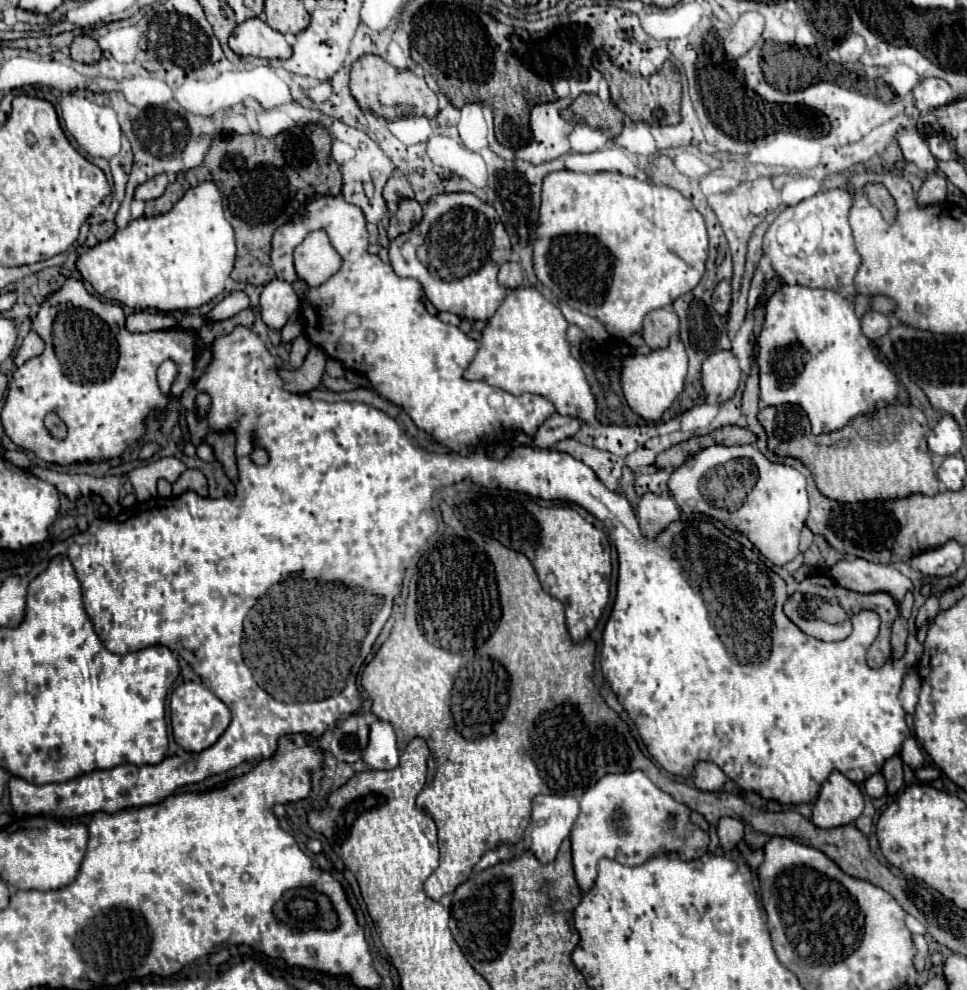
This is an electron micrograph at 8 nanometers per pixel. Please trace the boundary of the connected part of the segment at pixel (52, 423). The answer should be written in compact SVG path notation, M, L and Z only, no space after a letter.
M47 414L47 422L45 422L45 428L49 430L51 436L63 440L65 438L65 424L61 422L61 418L57 414Z

